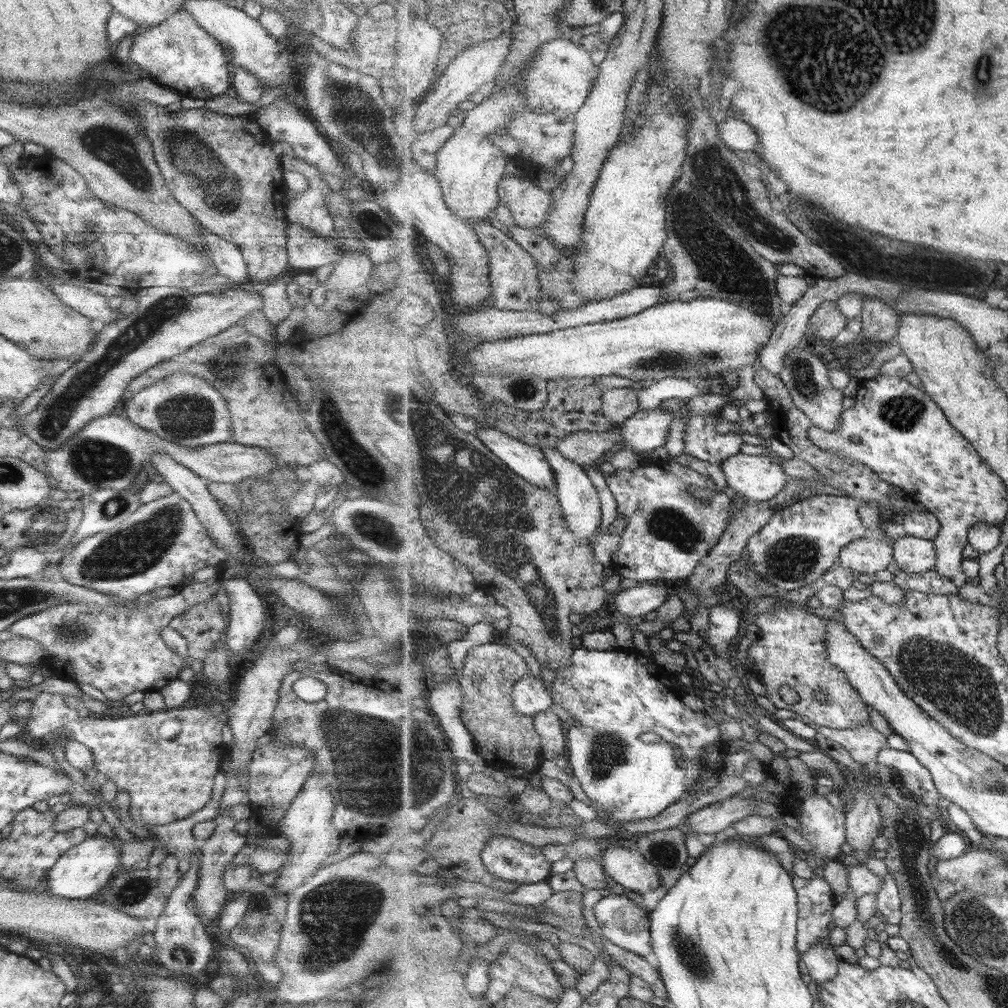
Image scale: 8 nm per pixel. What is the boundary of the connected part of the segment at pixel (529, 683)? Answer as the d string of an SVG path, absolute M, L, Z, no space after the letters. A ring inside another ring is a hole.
M529 673L513 690L514 709L521 714L534 716L547 712L553 706L553 693L547 691L541 677Z

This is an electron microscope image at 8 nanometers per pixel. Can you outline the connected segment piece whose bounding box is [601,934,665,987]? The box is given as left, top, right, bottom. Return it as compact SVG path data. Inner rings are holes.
M604 934L601 937L602 946L605 952L619 959L637 978L646 980L651 986L659 985L659 982L665 986L661 973L656 966L653 966L646 958L627 950L621 946L617 946L611 942Z

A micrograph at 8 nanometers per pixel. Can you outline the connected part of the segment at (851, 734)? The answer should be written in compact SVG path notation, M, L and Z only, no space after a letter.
M797 716L807 726L815 728L824 738L840 744L856 762L863 765L874 767L879 752L887 747L887 736L879 732L870 721L859 723L845 730L837 730L828 726L819 726L806 716Z

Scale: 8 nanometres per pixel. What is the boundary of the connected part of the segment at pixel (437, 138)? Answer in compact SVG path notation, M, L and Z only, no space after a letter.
M445 125L435 131L423 133L423 135L415 137L415 161L418 161L425 172L435 174L438 163L436 154L457 131L458 128L455 129Z

